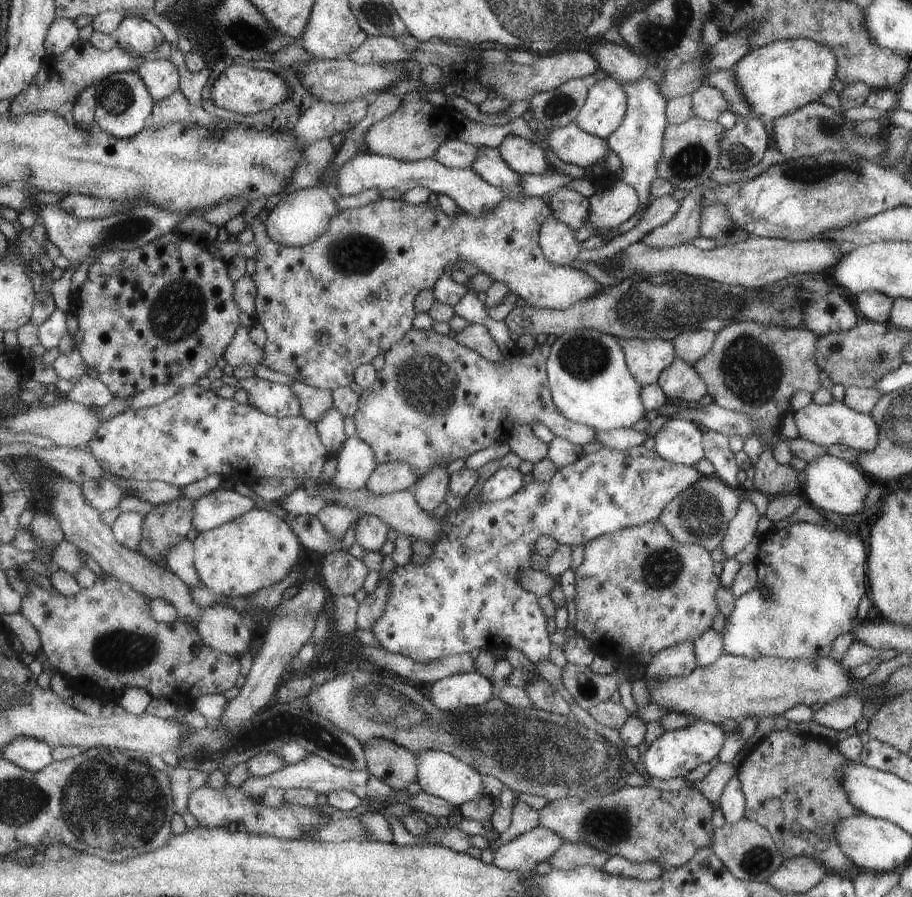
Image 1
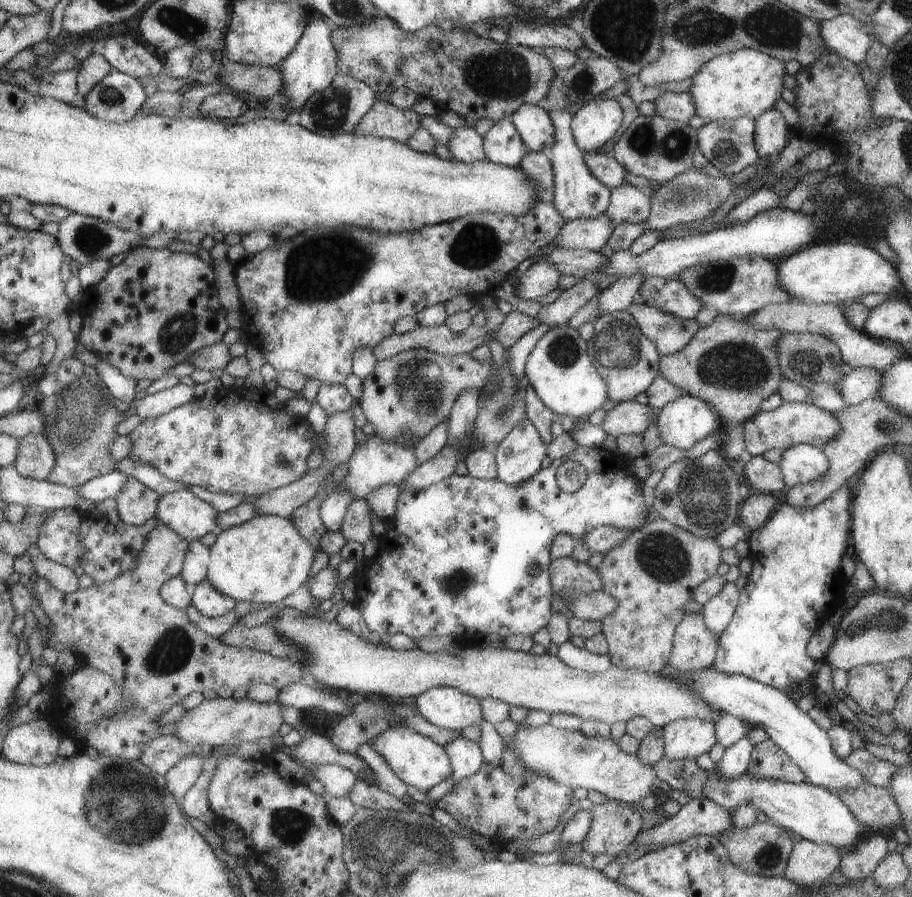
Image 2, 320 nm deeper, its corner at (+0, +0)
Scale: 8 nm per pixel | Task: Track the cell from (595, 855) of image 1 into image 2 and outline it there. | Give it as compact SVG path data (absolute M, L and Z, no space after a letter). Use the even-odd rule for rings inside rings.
M606 799L590 808L590 827L582 840L582 850L589 854L621 854L639 832L642 831L641 816L629 803Z

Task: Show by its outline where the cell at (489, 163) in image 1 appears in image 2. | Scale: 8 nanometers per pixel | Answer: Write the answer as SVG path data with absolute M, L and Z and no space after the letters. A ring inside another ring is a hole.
M472 127L454 129L454 137L447 147L457 161L472 163L487 160L484 136Z

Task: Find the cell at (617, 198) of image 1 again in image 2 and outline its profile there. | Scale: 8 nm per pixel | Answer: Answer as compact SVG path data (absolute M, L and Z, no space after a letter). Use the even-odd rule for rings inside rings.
M604 212L596 217L573 219L562 224L553 243L565 249L587 249L597 252L605 245L612 229Z

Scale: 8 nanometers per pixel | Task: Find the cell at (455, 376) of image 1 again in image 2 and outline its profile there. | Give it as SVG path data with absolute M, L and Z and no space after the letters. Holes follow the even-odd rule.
M411 349L378 361L363 381L359 404L375 426L375 433L395 440L401 433L407 433L417 444L438 424L449 420L455 401L465 389L483 390L487 386L490 369L489 360L479 362L470 353L442 355L427 349Z

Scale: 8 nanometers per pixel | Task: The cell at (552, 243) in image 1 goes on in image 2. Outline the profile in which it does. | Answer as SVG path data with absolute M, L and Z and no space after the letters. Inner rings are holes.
M537 260L522 273L512 290L519 300L537 300L556 288L559 276L561 273L554 266Z

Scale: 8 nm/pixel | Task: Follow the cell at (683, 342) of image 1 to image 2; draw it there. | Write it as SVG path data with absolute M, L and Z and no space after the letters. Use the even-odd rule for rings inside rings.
M631 303L624 308L635 319L638 327L654 342L658 353L668 355L683 348L698 329L695 319L680 319L643 303Z

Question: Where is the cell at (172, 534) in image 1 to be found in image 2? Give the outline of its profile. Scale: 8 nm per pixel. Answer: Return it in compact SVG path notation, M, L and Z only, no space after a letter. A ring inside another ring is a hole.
M161 523L150 534L144 551L140 554L140 563L136 569L124 571L114 581L98 585L94 583L88 589L80 588L77 592L65 594L55 588L49 579L41 577L34 570L34 564L30 555L26 552L15 558L14 570L19 574L35 574L36 596L42 603L42 608L52 620L52 638L49 646L58 651L70 648L72 652L81 654L87 660L87 666L102 670L110 674L118 685L130 698L129 712L118 713L113 719L104 719L94 729L94 732L86 738L90 746L99 754L106 757L119 757L130 761L139 761L142 758L146 745L154 738L162 735L162 716L175 705L191 694L191 692L205 692L208 688L216 691L227 685L254 687L259 683L275 685L279 690L293 683L300 683L303 678L303 662L290 658L275 657L271 653L258 651L257 649L229 646L201 630L190 621L185 609L178 609L168 602L162 595L162 586L168 580L182 574L184 560L188 553L190 542L177 534L170 526Z

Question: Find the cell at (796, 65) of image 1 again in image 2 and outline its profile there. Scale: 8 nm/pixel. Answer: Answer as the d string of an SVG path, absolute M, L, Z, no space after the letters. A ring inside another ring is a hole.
M739 49L710 58L688 80L686 89L694 102L694 114L710 121L758 117L773 107L780 95L784 63L753 49Z

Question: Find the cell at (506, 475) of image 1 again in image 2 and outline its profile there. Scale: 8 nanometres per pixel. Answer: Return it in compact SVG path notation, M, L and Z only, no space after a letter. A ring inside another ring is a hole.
M525 418L492 451L496 460L496 478L505 484L519 485L541 468L546 445L533 424Z

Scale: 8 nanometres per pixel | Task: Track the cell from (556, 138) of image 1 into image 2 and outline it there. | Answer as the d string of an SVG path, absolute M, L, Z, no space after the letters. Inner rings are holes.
M542 104L518 106L509 119L526 150L548 153L554 141L554 126Z

